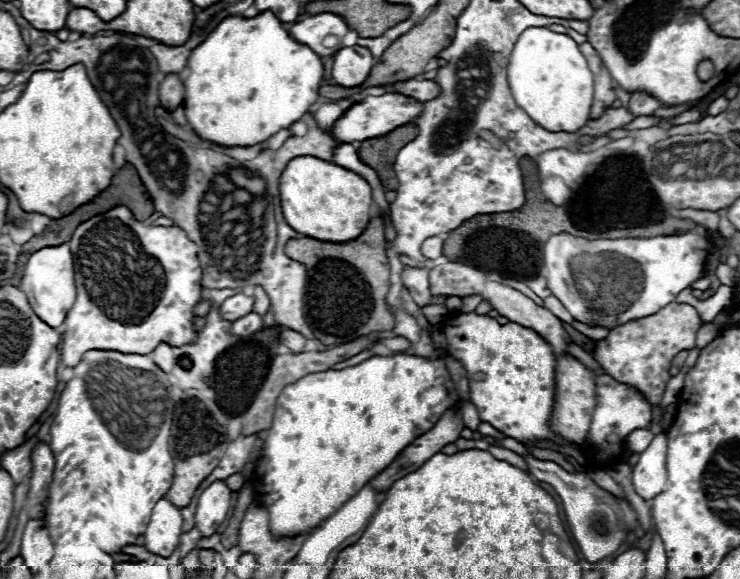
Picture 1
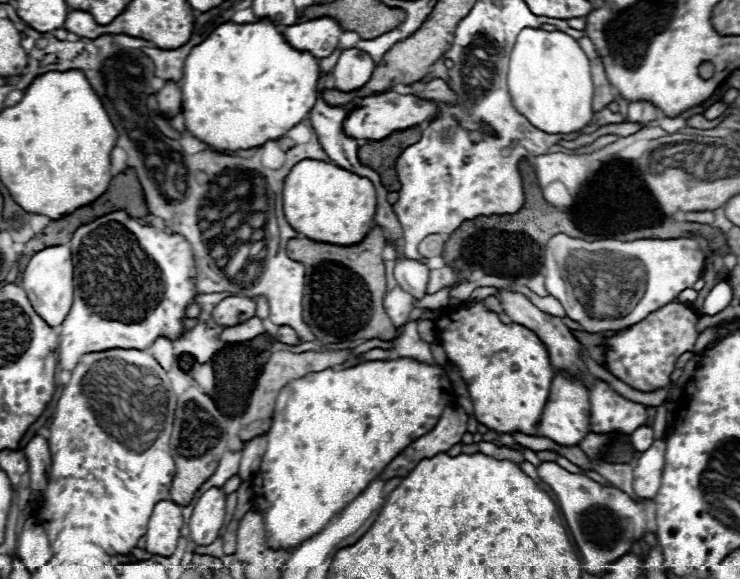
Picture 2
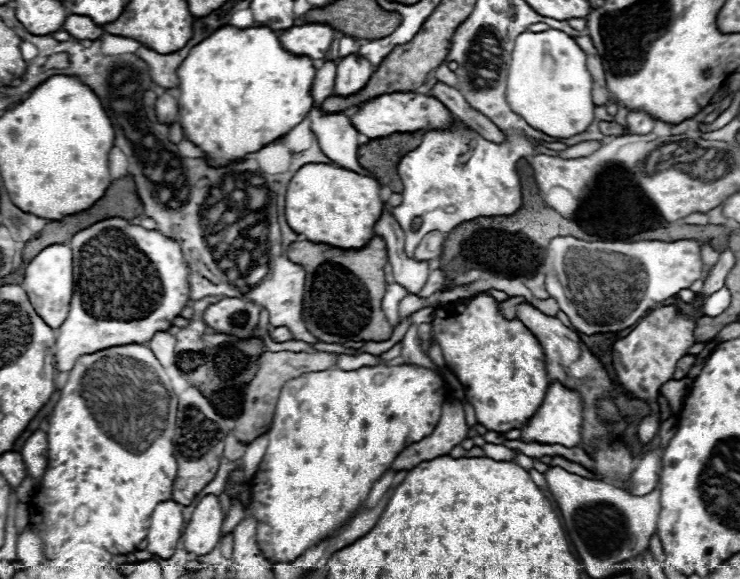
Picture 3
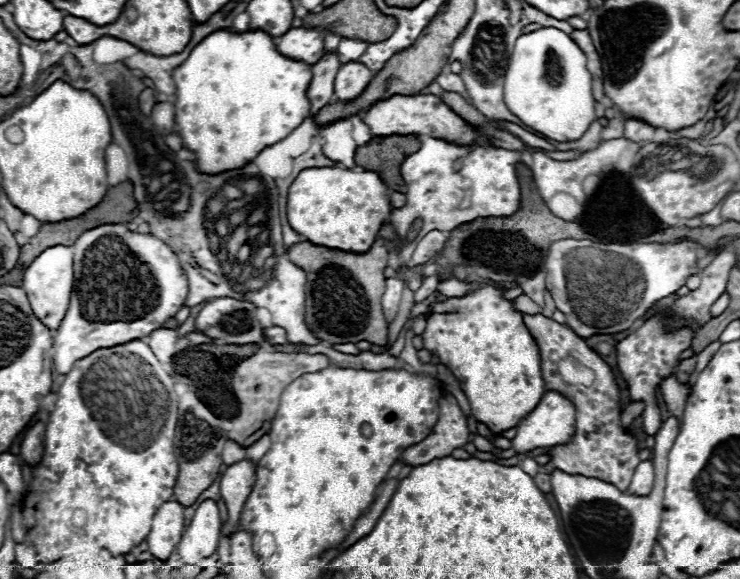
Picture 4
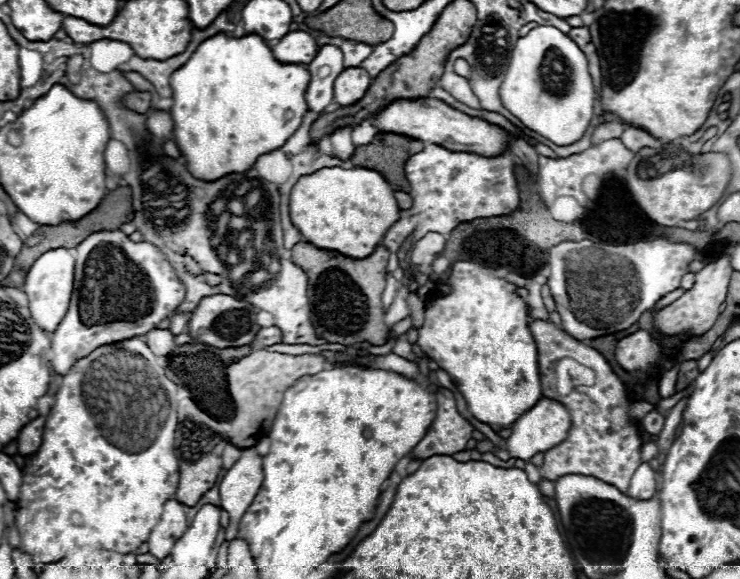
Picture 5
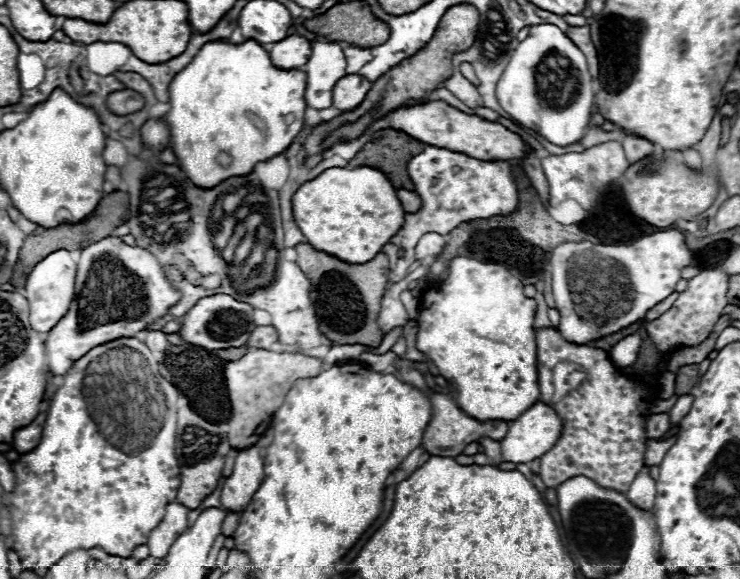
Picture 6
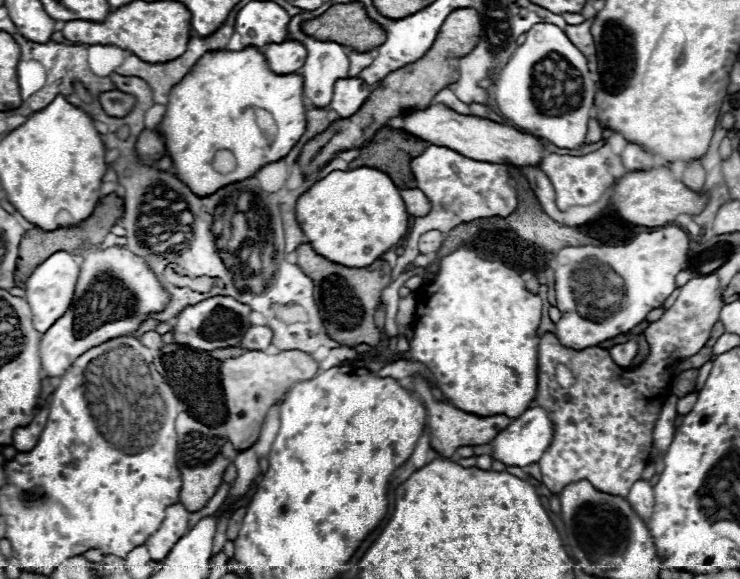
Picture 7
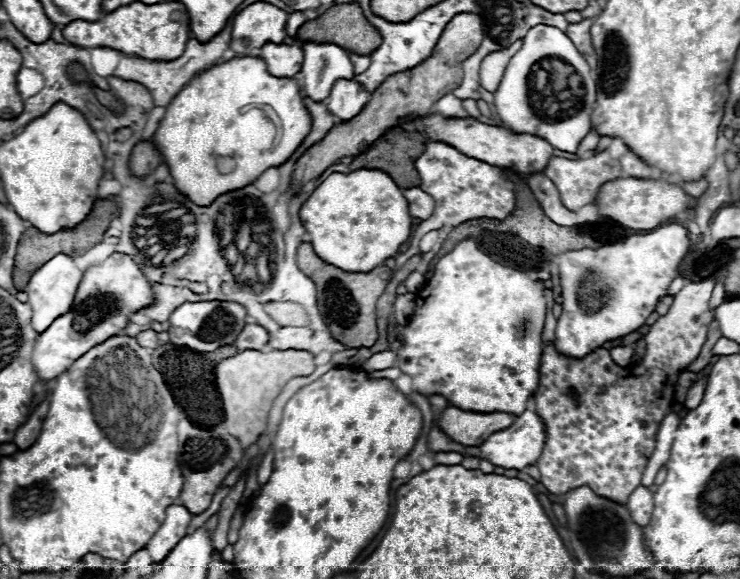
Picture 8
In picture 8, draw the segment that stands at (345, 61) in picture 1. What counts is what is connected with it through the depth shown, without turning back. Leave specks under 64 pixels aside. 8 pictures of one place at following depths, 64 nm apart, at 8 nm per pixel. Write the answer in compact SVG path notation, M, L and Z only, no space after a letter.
M338 80L332 86L330 98L326 100L326 106L330 114L338 116L340 120L354 118L370 100L370 92L356 80Z

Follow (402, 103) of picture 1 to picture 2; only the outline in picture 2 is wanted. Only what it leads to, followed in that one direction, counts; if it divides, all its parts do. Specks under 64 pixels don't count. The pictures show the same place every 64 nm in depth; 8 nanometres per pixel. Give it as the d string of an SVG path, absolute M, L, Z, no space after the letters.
M384 92L380 96L374 96L370 104L364 108L356 108L348 114L344 120L344 132L352 138L366 138L366 140L382 140L388 134L396 130L406 130L412 126L418 126L422 122L432 122L436 116L436 104L426 98L418 98L414 94L396 94L396 92Z

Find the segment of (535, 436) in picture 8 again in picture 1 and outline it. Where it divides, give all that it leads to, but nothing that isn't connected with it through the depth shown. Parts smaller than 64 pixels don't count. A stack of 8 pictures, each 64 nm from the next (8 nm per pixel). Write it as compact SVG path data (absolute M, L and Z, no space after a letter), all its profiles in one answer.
M560 358L556 364L556 396L554 396L554 410L550 418L550 428L554 434L562 436L568 442L580 444L590 428L590 418L594 412L594 380L596 374L590 372L586 366L582 366L576 358Z

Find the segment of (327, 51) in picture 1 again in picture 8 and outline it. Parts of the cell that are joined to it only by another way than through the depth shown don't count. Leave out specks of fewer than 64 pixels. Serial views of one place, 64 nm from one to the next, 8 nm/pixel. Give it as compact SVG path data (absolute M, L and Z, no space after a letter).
M264 44L258 50L258 56L266 62L266 68L272 76L278 78L292 78L300 72L304 52L298 46L286 46L286 44Z

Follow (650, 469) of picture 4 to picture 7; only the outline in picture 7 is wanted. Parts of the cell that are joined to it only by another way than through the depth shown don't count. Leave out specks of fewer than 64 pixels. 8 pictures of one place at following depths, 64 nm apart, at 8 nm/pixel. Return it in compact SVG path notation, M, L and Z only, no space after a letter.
M638 480L638 482L630 488L626 500L628 500L628 504L632 506L632 510L634 510L642 520L648 522L648 518L652 516L652 508L654 508L654 488L652 488L652 484L646 482L646 480Z

